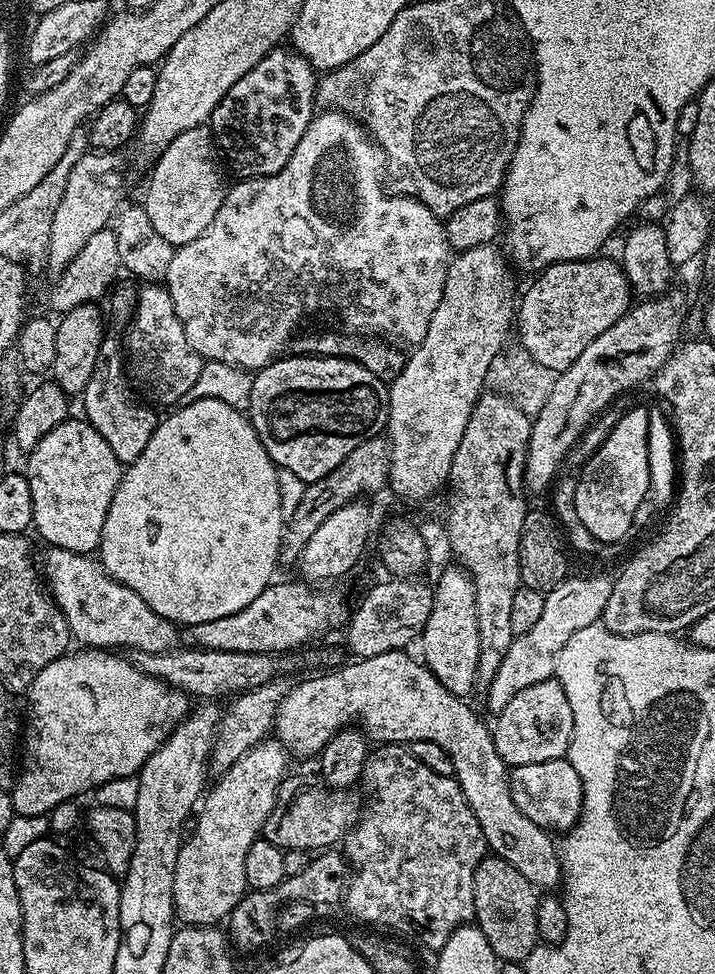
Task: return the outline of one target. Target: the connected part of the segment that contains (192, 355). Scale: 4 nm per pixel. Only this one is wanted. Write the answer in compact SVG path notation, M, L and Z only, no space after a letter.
M152 282L139 289L136 311L132 313L132 319L127 325L126 331L128 331L126 372L128 368L129 376L127 379L153 405L179 405L185 399L187 391L197 381L205 361L186 339L186 330L182 330L182 322L174 310L174 302L170 298L167 287Z

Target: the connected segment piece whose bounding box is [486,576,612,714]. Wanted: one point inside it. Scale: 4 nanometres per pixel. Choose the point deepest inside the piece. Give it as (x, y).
(574, 604)

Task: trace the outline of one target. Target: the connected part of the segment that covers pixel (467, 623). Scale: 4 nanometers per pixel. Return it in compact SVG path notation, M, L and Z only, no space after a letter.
M463 567L448 568L434 584L432 609L422 633L424 640L423 663L450 690L452 696L468 698L472 687L478 684L478 606L474 598L474 582Z

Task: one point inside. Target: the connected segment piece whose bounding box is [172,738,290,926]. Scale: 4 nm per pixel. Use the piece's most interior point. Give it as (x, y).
(210, 879)

